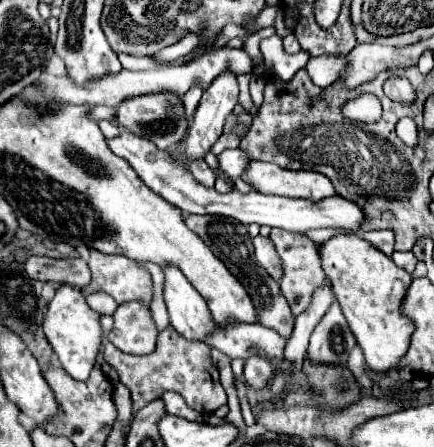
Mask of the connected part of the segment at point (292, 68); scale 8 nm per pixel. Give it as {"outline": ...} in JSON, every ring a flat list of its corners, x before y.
{"outline":[[273,35,269,39,261,39,259,49,263,53,267,69,273,69,273,75,279,77,281,81,291,81,291,77,307,65,305,51,299,51,295,55,287,55,283,51,283,43,277,35]]}

